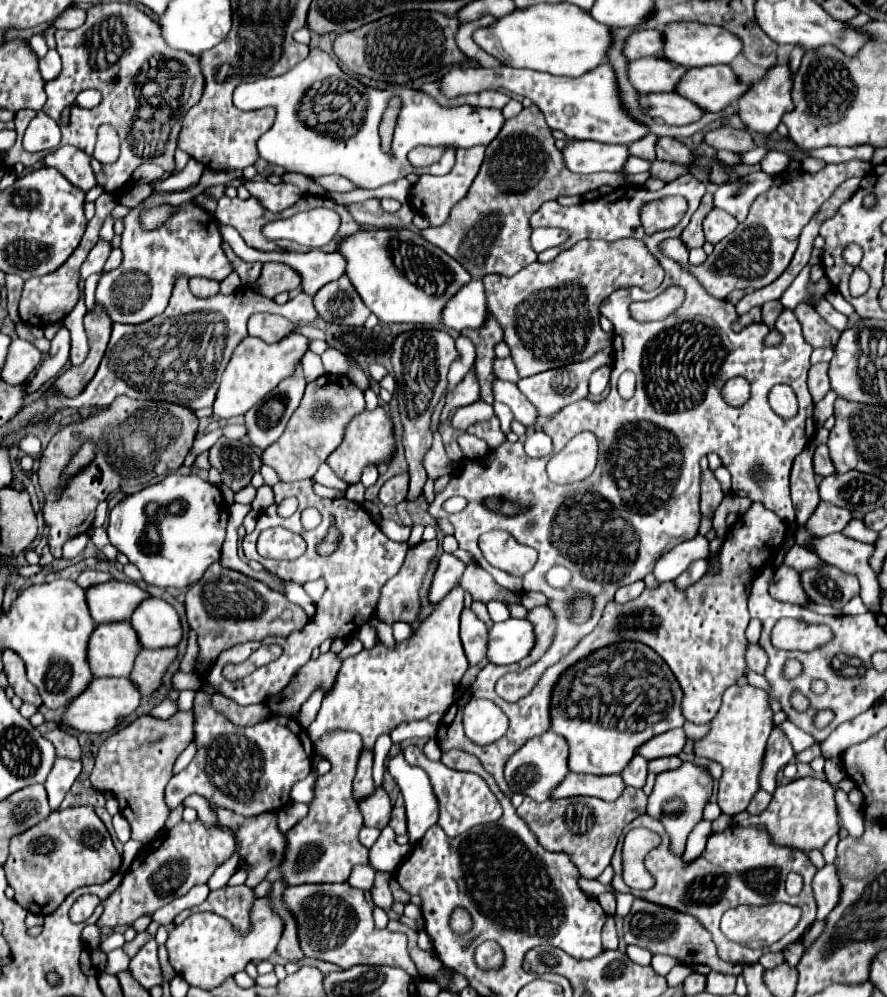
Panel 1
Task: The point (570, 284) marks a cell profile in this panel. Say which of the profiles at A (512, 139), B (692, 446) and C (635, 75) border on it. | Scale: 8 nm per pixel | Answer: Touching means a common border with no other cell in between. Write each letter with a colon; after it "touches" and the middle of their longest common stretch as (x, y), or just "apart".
A: touches (510, 275)
B: touches (583, 240)
C: apart

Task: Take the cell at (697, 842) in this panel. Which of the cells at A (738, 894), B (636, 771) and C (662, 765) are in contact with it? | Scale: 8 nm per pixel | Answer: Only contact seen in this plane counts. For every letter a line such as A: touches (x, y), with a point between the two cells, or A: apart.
A: touches (699, 854)
B: apart
C: apart

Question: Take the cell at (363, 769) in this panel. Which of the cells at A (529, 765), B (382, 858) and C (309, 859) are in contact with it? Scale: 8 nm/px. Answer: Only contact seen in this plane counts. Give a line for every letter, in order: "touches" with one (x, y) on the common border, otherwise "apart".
A: apart
B: apart
C: touches (355, 774)

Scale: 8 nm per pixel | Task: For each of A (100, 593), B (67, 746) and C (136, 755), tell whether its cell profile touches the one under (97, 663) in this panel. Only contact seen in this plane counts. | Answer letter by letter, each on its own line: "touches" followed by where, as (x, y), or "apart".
A: touches (112, 621)
B: apart
C: apart

